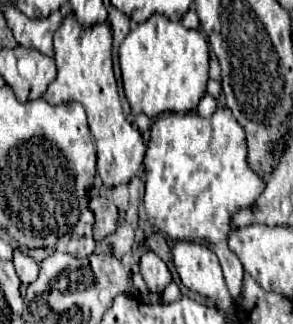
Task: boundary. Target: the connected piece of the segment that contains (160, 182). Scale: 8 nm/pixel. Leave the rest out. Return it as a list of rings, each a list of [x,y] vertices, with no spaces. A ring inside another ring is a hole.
[[[220,107],[208,119],[202,119],[196,113],[160,115],[152,125],[144,165],[144,207],[148,223],[170,239],[212,245],[222,265],[228,291],[234,303],[238,303],[244,269],[240,259],[228,249],[232,215],[240,209],[252,207],[260,191],[264,191],[264,181],[248,167],[244,129],[232,111]]]

